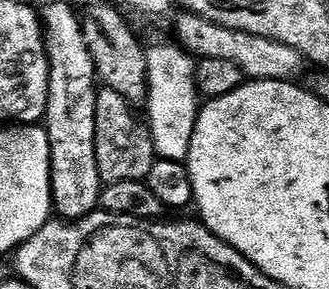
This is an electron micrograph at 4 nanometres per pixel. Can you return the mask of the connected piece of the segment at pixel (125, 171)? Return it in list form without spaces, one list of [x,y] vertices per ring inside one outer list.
[[[105,87],[99,88],[96,99],[96,167],[100,167],[100,178],[106,185],[121,181],[146,181],[156,160],[154,138],[143,118],[137,117],[135,106],[129,105],[124,95],[116,95],[116,91]]]

